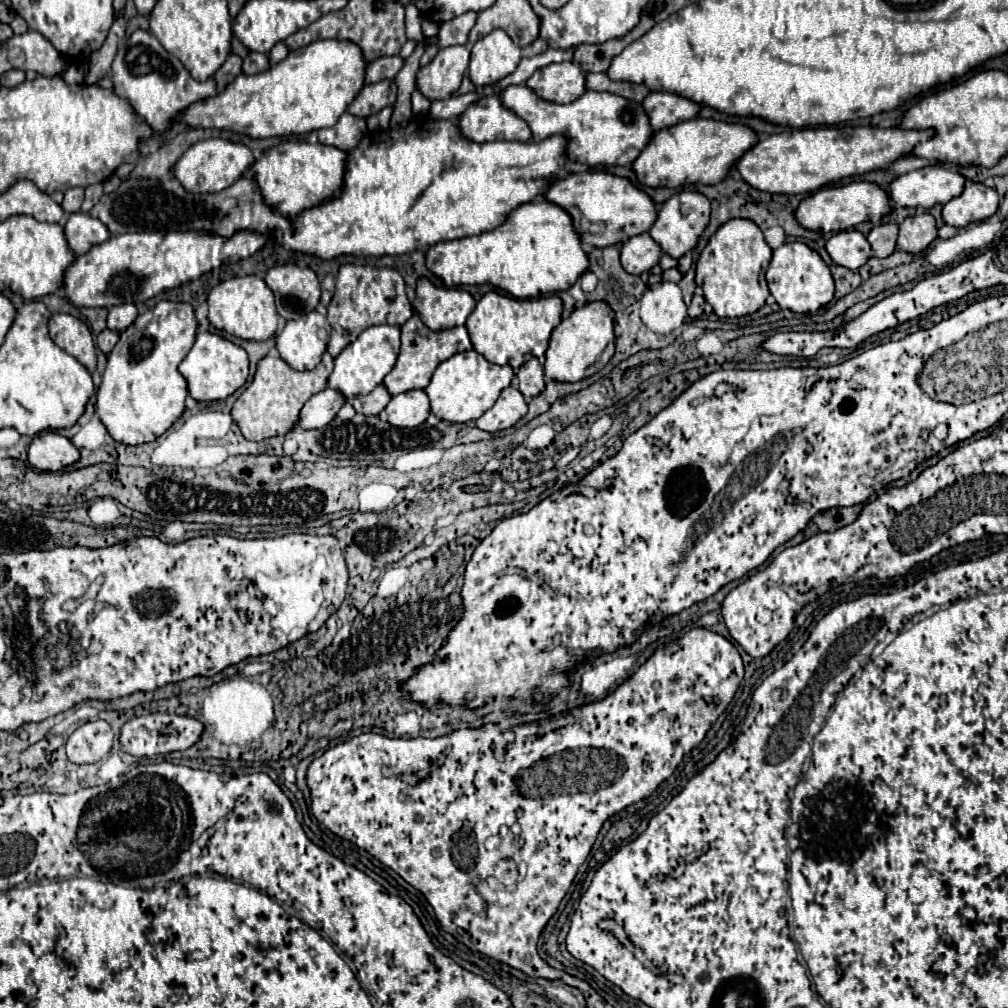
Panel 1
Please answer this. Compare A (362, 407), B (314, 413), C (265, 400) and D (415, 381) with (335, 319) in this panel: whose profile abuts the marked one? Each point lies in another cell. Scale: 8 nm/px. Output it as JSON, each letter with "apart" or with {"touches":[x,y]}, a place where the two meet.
{"A":"apart","B":"apart","C":{"touches":[330,354]},"D":{"touches":[406,320]}}

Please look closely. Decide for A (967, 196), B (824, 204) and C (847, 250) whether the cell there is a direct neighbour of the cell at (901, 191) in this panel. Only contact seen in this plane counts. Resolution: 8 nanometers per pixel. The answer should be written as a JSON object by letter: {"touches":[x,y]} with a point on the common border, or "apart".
{"A":{"touches":[957,195]},"B":{"touches":[888,196]},"C":"apart"}

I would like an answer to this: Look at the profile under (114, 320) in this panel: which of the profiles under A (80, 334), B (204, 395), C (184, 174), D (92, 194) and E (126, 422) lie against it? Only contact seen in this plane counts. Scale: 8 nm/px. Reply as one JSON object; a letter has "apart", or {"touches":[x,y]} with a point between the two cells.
{"A":"apart","B":"apart","C":"apart","D":"apart","E":{"touches":[131,323]}}

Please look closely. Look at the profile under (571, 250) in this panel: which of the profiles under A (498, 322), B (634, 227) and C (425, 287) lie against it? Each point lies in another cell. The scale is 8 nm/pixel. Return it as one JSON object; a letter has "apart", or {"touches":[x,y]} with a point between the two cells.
{"A":{"touches":[524,298]},"B":{"touches":[566,213]},"C":{"touches":[452,286]}}

